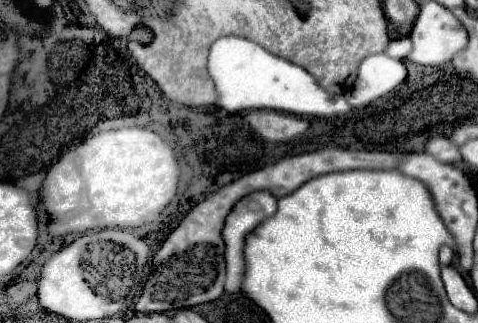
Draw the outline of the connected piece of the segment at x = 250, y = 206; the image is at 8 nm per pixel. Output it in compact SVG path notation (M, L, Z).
M254 192L242 198L226 218L226 292L238 294L244 280L244 238L276 212L276 198L270 192Z

